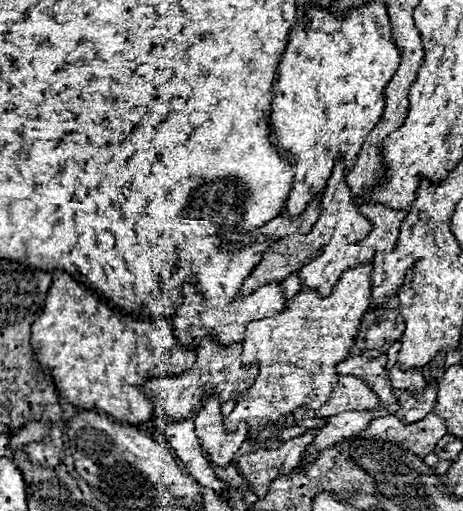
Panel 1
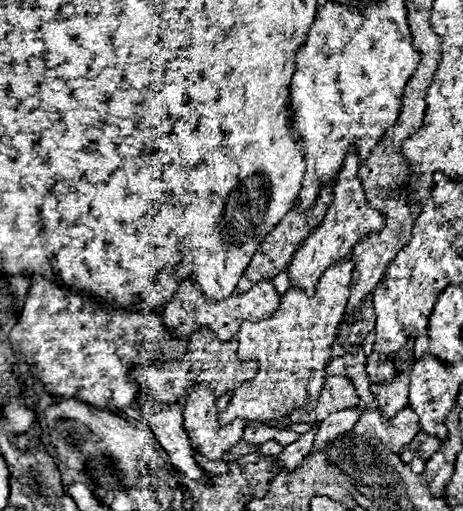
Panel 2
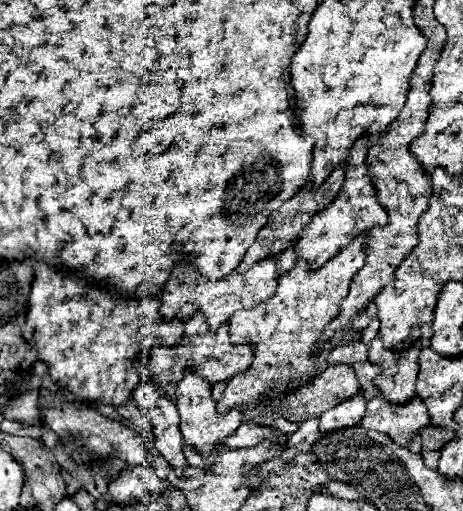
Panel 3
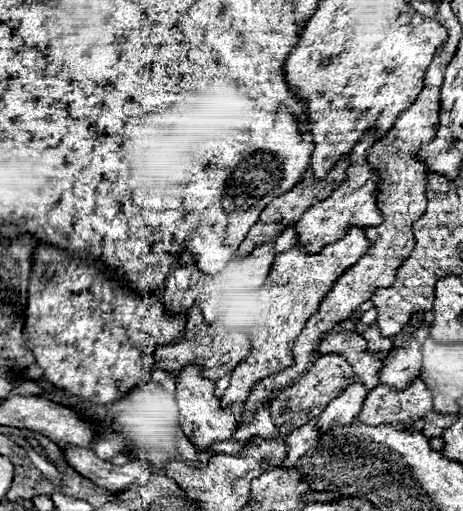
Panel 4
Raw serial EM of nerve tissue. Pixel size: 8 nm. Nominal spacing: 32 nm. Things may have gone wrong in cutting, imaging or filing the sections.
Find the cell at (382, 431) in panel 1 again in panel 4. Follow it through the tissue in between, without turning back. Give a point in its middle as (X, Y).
(383, 407)

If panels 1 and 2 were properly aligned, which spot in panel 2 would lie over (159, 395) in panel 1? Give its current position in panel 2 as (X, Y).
(142, 386)

